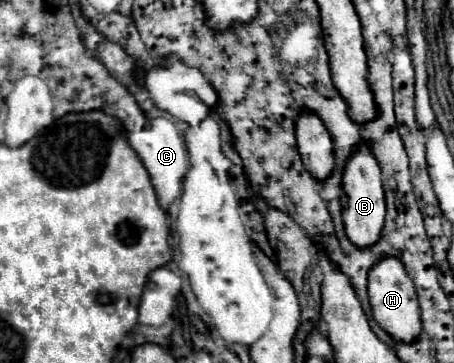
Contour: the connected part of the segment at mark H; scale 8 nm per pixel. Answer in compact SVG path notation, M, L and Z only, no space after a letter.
M383 257L373 265L367 277L367 291L369 291L369 303L375 321L379 327L383 327L393 339L411 343L421 333L421 319L419 319L419 303L417 293L411 277L407 275L407 269L403 267L401 259L397 257Z

